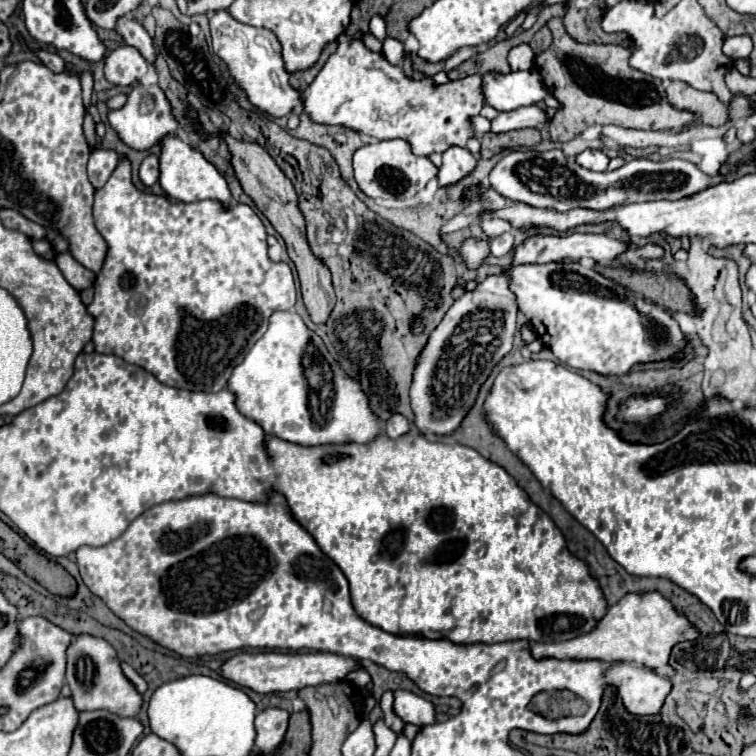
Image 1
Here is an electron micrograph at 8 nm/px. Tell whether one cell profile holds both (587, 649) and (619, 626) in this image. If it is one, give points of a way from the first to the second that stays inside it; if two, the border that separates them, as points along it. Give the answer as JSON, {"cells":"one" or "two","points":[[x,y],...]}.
{"cells":"one","points":[[603,630]]}

